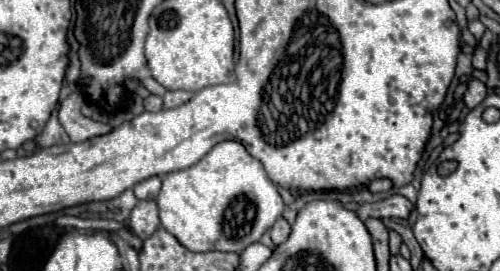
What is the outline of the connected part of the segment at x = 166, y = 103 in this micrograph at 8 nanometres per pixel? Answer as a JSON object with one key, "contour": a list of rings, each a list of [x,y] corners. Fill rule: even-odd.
{"contour":[[[167,91],[167,93],[163,95],[163,107],[165,107],[165,109],[179,107],[179,105],[187,103],[191,97],[193,97],[191,91]]]}

